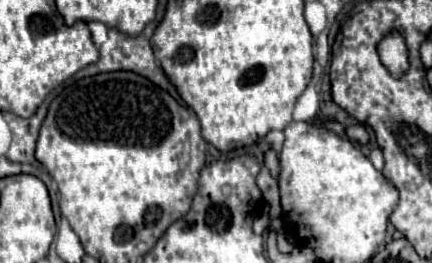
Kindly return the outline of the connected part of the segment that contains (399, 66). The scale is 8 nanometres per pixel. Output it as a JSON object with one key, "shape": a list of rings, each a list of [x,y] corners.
{"shape":[[[401,34],[385,36],[381,40],[379,54],[381,54],[381,62],[385,62],[385,66],[389,66],[391,74],[403,74],[405,72],[407,50],[405,50],[405,42],[403,42]]]}

